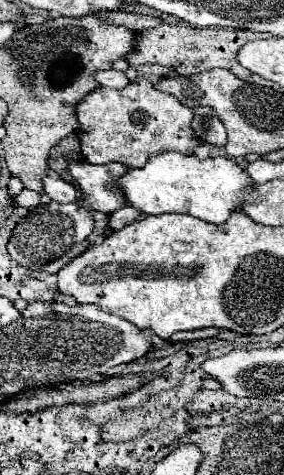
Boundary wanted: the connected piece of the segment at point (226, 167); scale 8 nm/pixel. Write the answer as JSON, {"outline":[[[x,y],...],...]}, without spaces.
{"outline":[[[154,153],[148,163],[140,169],[128,169],[112,185],[118,187],[126,199],[126,205],[138,209],[146,215],[162,213],[188,213],[202,221],[222,225],[230,213],[244,201],[254,201],[254,191],[244,191],[254,183],[246,177],[244,169],[226,157],[198,159],[196,155],[180,153]]]}

